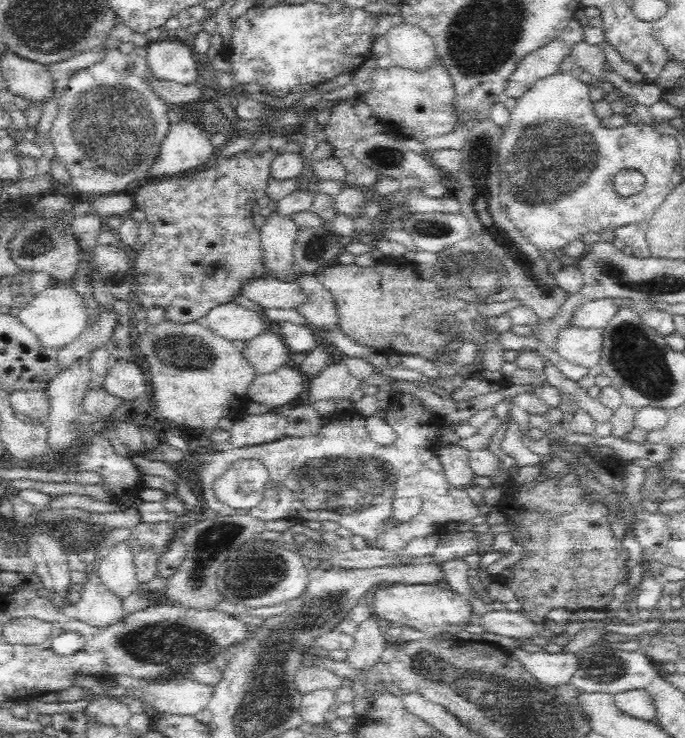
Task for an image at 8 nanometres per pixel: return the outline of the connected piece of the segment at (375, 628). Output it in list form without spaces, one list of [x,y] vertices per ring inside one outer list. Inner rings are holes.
[[[373,614],[370,618],[358,622],[352,632],[352,648],[347,650],[347,659],[360,669],[367,669],[385,649],[389,638],[382,632],[378,617]]]

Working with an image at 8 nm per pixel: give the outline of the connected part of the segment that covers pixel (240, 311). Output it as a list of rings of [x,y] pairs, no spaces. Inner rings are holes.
[[[236,302],[220,303],[205,315],[203,325],[224,338],[247,342],[270,328],[263,313]]]

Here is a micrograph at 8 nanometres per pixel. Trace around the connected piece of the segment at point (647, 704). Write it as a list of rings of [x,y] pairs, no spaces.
[[[646,687],[616,691],[613,694],[615,705],[624,713],[645,721],[656,721],[657,708],[654,693]]]

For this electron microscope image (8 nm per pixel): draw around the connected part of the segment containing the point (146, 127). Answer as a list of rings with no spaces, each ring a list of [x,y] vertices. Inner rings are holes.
[[[148,46],[136,47],[135,50],[130,52],[122,52],[118,47],[110,48],[104,54],[104,58],[100,62],[94,62],[90,64],[88,68],[83,70],[78,70],[68,82],[66,82],[66,89],[60,102],[58,102],[58,108],[56,109],[56,114],[54,115],[52,124],[49,128],[49,137],[52,146],[56,151],[56,160],[61,161],[67,168],[71,176],[71,187],[69,189],[76,197],[93,197],[97,195],[107,195],[110,193],[124,193],[131,190],[131,184],[134,180],[143,179],[150,177],[150,172],[152,172],[152,166],[155,166],[156,160],[159,158],[159,153],[161,147],[163,146],[164,140],[167,138],[169,131],[169,124],[171,123],[171,115],[173,106],[168,104],[168,101],[164,99],[160,94],[157,94],[153,84],[151,83],[151,78],[155,78],[151,73],[151,68],[147,64],[147,53]],[[127,63],[132,63],[132,68],[129,72],[126,72]]]

